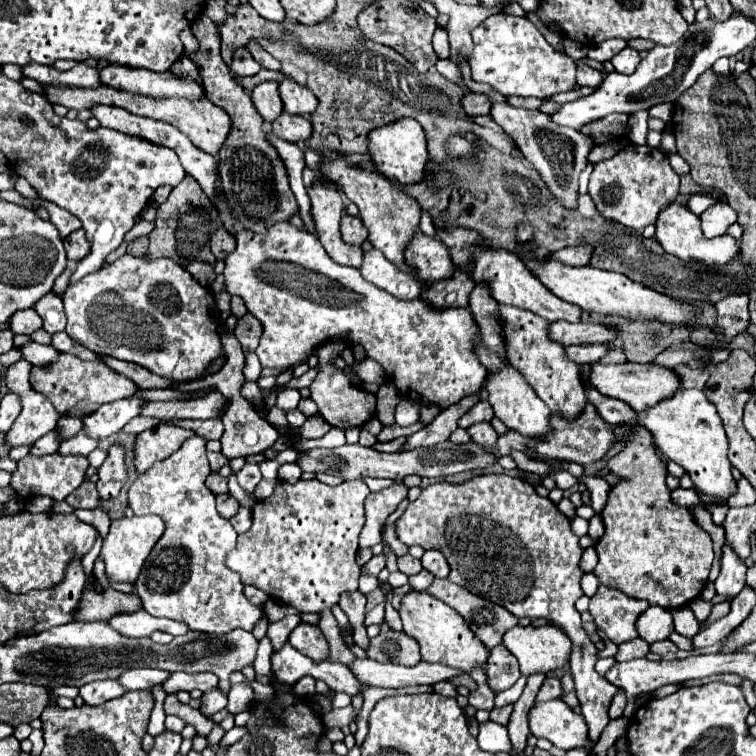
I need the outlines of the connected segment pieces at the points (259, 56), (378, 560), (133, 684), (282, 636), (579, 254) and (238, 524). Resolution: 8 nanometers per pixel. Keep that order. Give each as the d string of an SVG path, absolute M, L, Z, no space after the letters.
M250 39L246 47L248 47L248 51L252 53L252 57L254 57L262 67L266 67L266 69L280 69L280 61L276 61L272 55L268 55L268 51L264 51L264 47L260 47L256 39Z
M376 555L366 565L362 565L362 573L366 573L366 575L378 575L384 569L384 565L386 565L384 555Z
M128 669L124 671L124 675L120 675L118 683L126 691L136 691L136 689L150 689L158 683L164 683L168 677L170 673L160 669Z
M286 615L286 617L282 617L280 621L270 623L270 627L268 627L268 637L272 639L274 651L280 649L284 641L288 641L290 631L292 631L298 623L300 623L300 615Z
M580 245L580 247L564 247L552 253L548 259L556 259L568 267L582 267L582 265L588 265L590 257L592 257L592 247Z
M240 509L238 513L236 513L236 517L232 517L232 525L234 525L234 529L238 531L238 533L246 533L248 529L250 529L250 519L252 517L252 509Z

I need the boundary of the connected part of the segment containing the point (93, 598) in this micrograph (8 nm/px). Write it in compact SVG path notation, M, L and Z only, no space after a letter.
M84 589L82 599L78 603L76 621L108 621L118 613L134 613L140 611L142 603L134 593L122 593L116 589L92 591Z

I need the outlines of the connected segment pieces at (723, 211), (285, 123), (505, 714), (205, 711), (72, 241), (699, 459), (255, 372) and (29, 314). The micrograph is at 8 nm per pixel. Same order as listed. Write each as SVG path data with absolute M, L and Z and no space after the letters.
M718 201L714 203L712 207L708 207L702 215L702 231L706 237L716 237L716 235L724 235L726 229L736 223L736 211L724 203L724 201Z
M282 113L274 123L272 123L272 133L284 141L290 143L302 143L312 137L312 123L306 117L300 115L288 115Z
M504 705L504 707L494 707L494 709L490 711L490 719L492 719L492 721L496 721L496 723L502 723L502 725L508 725L510 713L512 713L512 705Z
M214 689L214 691L208 691L202 695L202 705L200 705L202 715L210 717L210 715L222 711L224 707L226 707L226 695L220 689Z
M82 229L74 231L68 239L64 239L64 245L66 245L66 253L68 253L68 259L70 259L70 261L80 261L80 259L84 259L84 257L88 255L88 251L90 251L90 243L86 241Z
M678 389L670 399L660 401L644 413L644 427L652 433L660 453L678 463L694 481L694 489L718 503L726 503L738 489L728 461L728 439L716 407L700 389Z
M250 353L248 359L246 359L246 365L244 365L244 377L246 377L246 381L256 381L260 377L260 371L262 371L262 367L260 367L258 357L254 353Z
M34 309L18 311L16 315L12 315L12 319L8 323L10 323L10 329L14 333L22 333L22 335L30 335L32 331L42 327L42 319Z

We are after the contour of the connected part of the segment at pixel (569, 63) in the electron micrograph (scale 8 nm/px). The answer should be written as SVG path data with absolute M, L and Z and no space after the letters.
M496 13L482 21L474 31L474 51L470 57L472 77L492 85L506 97L540 97L550 99L556 93L566 93L576 87L576 63L566 53L556 51L544 35L526 17Z

